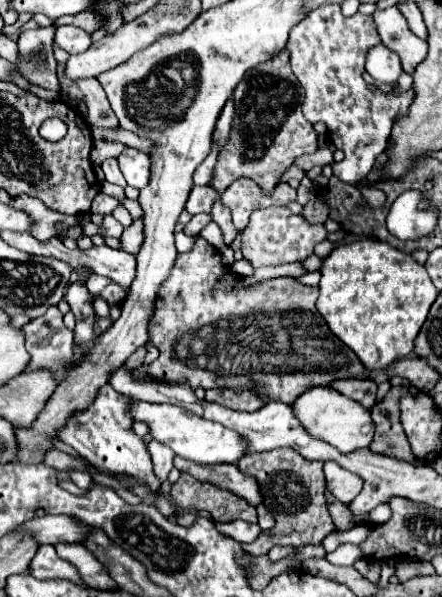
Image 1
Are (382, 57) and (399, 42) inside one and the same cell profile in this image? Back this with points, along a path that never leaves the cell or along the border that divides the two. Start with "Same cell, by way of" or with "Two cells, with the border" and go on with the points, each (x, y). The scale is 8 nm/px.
Two cells, with the border (382, 43), (385, 44), (388, 48), (391, 48), (391, 51), (395, 51), (395, 53), (399, 55), (401, 67), (403, 68), (404, 72)

